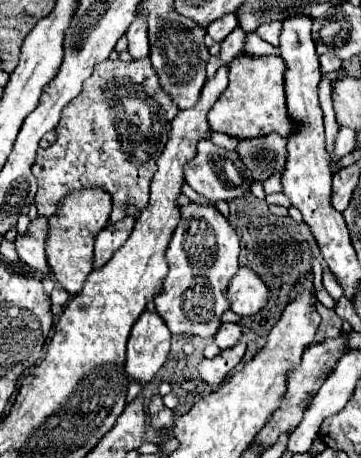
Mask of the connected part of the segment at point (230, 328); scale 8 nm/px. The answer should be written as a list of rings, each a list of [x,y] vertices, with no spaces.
[[[227,322],[227,324],[223,324],[223,326],[219,328],[219,334],[215,334],[215,344],[217,344],[221,350],[225,350],[225,348],[235,346],[241,336],[243,336],[241,326]]]

